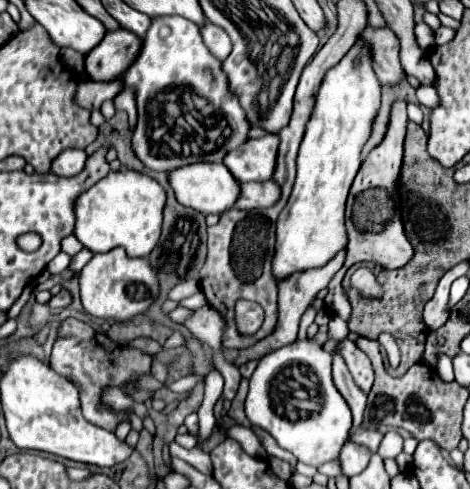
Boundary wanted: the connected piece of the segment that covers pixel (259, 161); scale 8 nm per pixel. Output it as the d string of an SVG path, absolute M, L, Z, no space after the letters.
M268 134L258 140L248 140L242 148L228 152L224 164L238 178L238 182L272 180L276 170L280 138Z

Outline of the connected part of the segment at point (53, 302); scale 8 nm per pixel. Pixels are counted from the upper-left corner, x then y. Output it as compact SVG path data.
M60 290L56 296L50 298L48 306L50 308L68 308L72 304L72 294L68 290Z

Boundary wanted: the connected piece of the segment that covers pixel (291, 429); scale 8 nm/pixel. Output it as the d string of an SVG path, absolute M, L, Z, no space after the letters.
M296 340L294 344L286 344L266 354L250 378L250 392L246 398L248 420L270 432L298 462L310 466L322 466L324 462L334 460L352 428L350 406L332 384L330 366L332 356L324 352L322 346L310 340Z

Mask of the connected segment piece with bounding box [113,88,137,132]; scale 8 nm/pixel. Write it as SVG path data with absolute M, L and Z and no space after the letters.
M124 88L113 99L113 103L117 110L124 110L128 113L130 130L133 132L137 122L137 110L134 90L131 88Z

